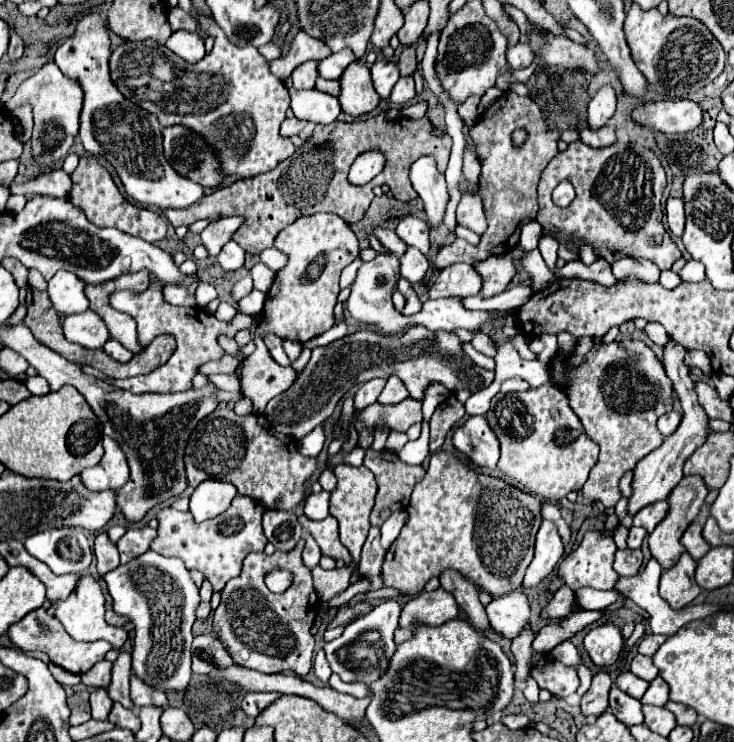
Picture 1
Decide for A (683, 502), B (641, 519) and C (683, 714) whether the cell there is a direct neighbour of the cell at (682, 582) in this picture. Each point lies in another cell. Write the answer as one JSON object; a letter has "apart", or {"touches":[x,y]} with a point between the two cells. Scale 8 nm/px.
{"A":{"touches":[675,562]},"B":"apart","C":"apart"}

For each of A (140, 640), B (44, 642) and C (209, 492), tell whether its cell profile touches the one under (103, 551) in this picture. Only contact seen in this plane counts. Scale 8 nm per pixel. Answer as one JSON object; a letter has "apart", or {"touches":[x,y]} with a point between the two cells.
{"A":{"touches":[112,569]},"B":"apart","C":"apart"}

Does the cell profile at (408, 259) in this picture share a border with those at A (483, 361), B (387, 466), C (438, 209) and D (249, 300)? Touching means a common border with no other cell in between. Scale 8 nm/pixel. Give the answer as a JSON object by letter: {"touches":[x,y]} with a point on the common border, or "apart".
{"A":"apart","B":"apart","C":"apart","D":"apart"}

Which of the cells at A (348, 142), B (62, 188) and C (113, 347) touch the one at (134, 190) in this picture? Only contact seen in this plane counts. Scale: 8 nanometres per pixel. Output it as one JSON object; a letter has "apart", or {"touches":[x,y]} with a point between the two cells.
{"A":{"touches":[184,207]},"B":"apart","C":"apart"}

